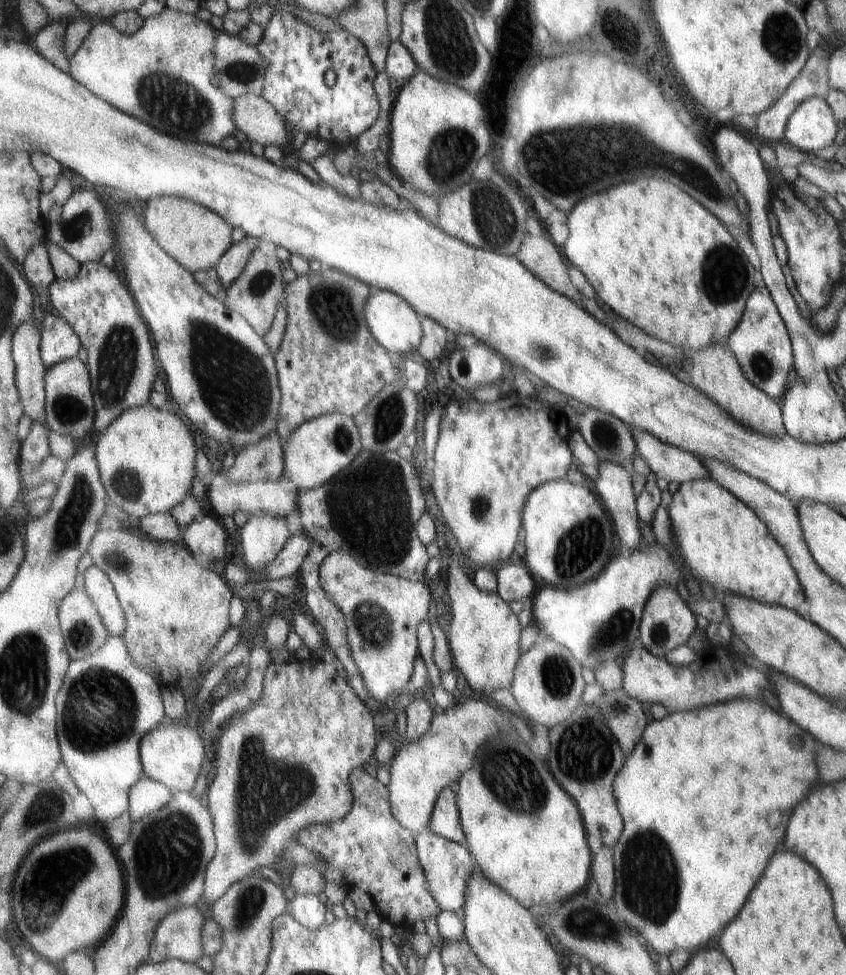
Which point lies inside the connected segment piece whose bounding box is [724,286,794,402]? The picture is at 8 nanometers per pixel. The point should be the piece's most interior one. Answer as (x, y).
(761, 344)

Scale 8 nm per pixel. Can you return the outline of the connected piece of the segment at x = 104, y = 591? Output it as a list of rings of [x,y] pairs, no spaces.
[[[95,564],[85,573],[85,588],[92,596],[94,604],[98,606],[103,622],[110,634],[123,637],[127,631],[129,622],[126,618],[125,607],[122,606],[118,596],[117,587],[114,586],[109,574]]]

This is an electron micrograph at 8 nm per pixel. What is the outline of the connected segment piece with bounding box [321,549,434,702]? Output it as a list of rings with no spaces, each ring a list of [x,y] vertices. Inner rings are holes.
[[[344,549],[339,552],[334,552],[333,554],[330,554],[329,558],[326,558],[326,562],[322,564],[321,573],[322,584],[324,584],[324,588],[326,588],[328,596],[330,596],[330,600],[332,600],[332,602],[336,602],[336,604],[342,608],[342,612],[346,614],[346,620],[348,620],[348,642],[350,642],[350,646],[352,646],[352,656],[354,656],[354,660],[356,660],[356,664],[358,664],[358,668],[360,668],[362,676],[364,676],[364,682],[366,682],[368,690],[370,690],[370,692],[372,692],[380,702],[386,702],[390,694],[394,694],[394,696],[398,698],[398,702],[403,700],[402,697],[399,697],[400,691],[404,690],[404,688],[412,682],[414,668],[416,668],[416,652],[418,652],[418,656],[420,656],[418,626],[420,626],[424,620],[428,620],[428,616],[430,616],[430,608],[432,608],[432,600],[434,600],[434,596],[432,596],[432,592],[430,592],[429,585],[424,582],[418,582],[418,580],[410,580],[408,578],[392,574],[384,574],[382,572],[372,570],[363,566],[351,553],[345,552]]]

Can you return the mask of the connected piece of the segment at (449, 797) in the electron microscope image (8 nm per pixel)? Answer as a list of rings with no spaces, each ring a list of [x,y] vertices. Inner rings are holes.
[[[446,788],[437,800],[431,830],[438,836],[460,844],[468,841],[460,814],[457,788]]]

